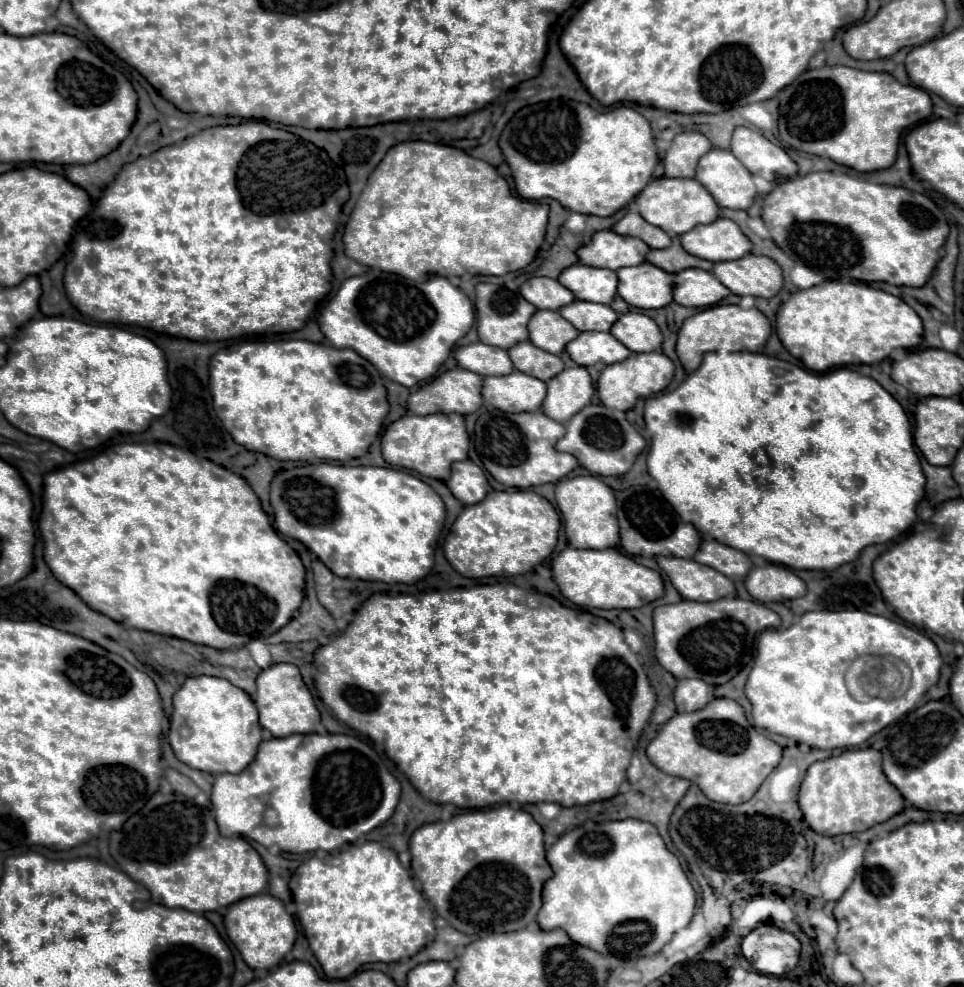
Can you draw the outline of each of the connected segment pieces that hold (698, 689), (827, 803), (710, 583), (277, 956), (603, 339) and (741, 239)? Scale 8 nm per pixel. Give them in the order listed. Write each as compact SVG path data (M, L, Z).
M680 679L674 689L678 713L692 713L702 709L712 699L712 687L702 679Z
M850 749L826 761L816 761L808 767L800 785L798 805L806 823L820 835L842 835L868 829L884 823L904 809L900 791L888 783L882 771L880 751L876 749Z
M656 557L656 561L684 599L716 601L722 597L736 595L732 579L728 579L726 575L718 573L708 565L696 563L694 559Z
M260 893L254 895L252 899L242 899L240 903L234 903L232 907L228 907L224 921L230 941L236 945L242 959L252 969L276 967L284 959L284 955L292 951L296 941L294 919L286 913L282 901L268 893Z
M598 331L580 332L572 343L568 343L566 351L582 367L596 363L612 365L630 355L628 347L622 345L616 337L612 337L610 332Z
M716 219L710 225L698 225L680 237L682 247L708 261L740 259L752 251L750 239L730 219Z

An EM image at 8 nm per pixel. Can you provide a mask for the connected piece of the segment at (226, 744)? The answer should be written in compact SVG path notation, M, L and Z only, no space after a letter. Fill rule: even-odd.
M188 677L186 683L174 695L174 713L168 741L176 757L192 769L206 771L210 775L220 775L224 771L244 771L248 763L256 757L256 747L262 743L262 727L258 723L258 711L248 693L220 677Z

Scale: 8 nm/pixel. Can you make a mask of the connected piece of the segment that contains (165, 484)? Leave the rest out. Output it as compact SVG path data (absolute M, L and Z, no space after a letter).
M122 443L112 445L88 461L80 461L58 471L52 471L44 477L44 509L40 515L40 533L44 539L44 561L52 569L54 577L66 587L72 587L88 607L124 623L126 627L170 635L186 639L190 643L214 647L214 649L238 649L244 647L254 637L268 637L282 629L302 605L304 599L304 575L306 569L298 553L274 531L270 517L264 513L260 499L250 489L244 477L208 461L196 457L190 449L174 447L170 443Z

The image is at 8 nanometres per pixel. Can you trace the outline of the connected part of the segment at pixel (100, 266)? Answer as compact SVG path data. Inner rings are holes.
M248 121L228 127L204 129L182 143L174 143L154 151L148 157L138 157L126 163L116 179L106 187L98 205L76 225L72 239L72 259L66 265L64 287L72 305L92 317L94 321L122 323L122 325L142 325L158 333L172 337L192 339L192 341L224 341L244 336L282 334L302 329L316 309L332 289L332 237L336 233L336 223L342 205L348 201L346 173L336 165L328 153L298 135L274 129L262 121Z

